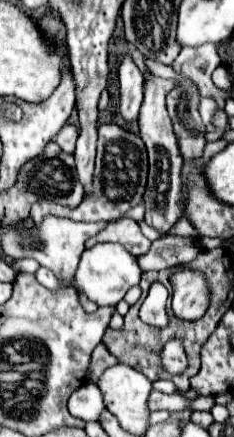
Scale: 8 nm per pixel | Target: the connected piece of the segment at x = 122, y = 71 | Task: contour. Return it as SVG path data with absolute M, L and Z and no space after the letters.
M125 55L119 67L119 113L127 123L139 119L139 109L143 101L143 73L133 63L131 55Z

